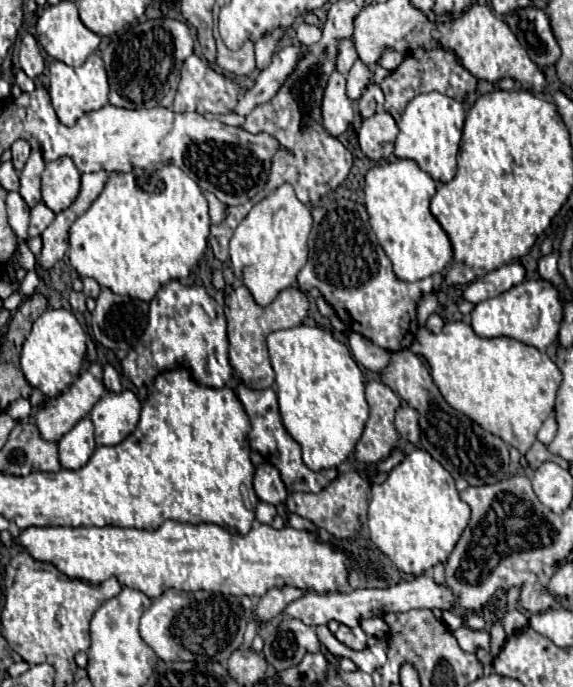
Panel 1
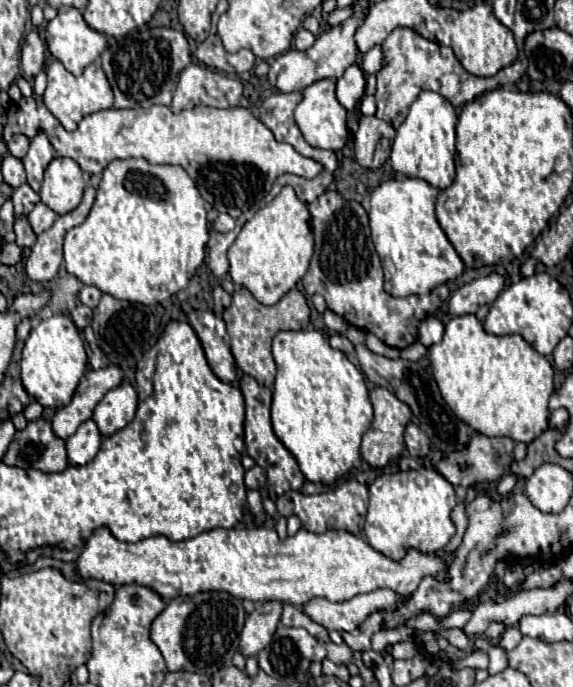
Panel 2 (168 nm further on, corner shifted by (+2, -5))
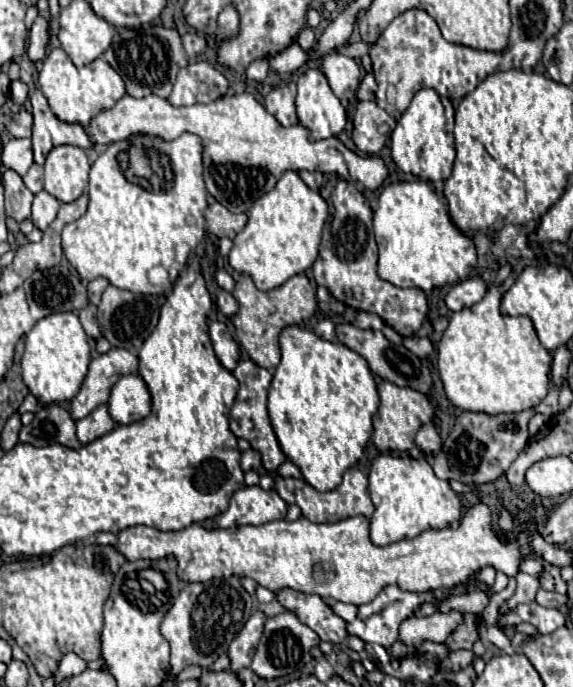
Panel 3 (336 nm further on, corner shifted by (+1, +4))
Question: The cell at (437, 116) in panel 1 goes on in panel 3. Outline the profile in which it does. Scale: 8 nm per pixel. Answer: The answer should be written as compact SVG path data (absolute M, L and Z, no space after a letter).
M435 89L417 91L411 105L401 115L397 127L391 133L391 157L401 171L413 173L419 179L427 179L427 181L449 179L455 161L451 101L447 97L441 97Z

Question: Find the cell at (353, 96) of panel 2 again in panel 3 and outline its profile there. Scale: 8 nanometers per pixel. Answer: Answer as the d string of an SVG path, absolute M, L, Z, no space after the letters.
M329 53L327 59L323 59L321 69L327 75L333 93L341 101L349 101L351 97L355 97L361 83L361 69L355 59L341 53Z

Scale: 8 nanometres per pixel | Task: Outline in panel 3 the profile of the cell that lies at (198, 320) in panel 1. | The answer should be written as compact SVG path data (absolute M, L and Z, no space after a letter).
M209 321L209 337L217 359L227 371L233 371L239 361L239 345L235 343L231 331L221 321Z

